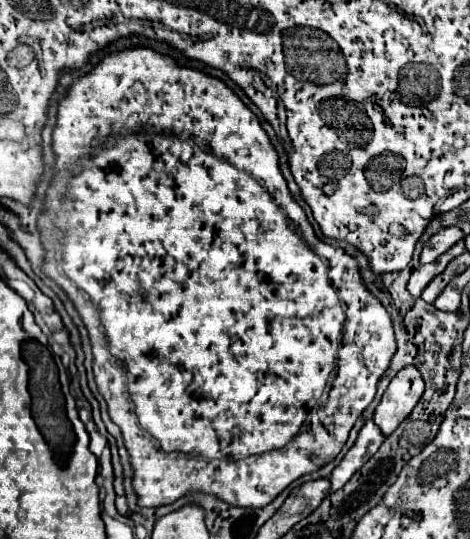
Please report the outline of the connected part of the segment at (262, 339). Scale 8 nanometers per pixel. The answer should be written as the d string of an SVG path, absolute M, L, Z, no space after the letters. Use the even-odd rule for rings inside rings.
M135 47L135 49L123 49L123 51L117 51L109 57L103 57L87 75L83 75L71 83L67 95L59 101L57 123L55 123L52 134L52 148L55 153L53 168L56 174L64 176L64 181L67 180L67 183L65 183L65 189L59 199L55 199L55 203L45 203L44 212L47 213L43 213L37 220L38 230L42 230L40 231L41 242L46 251L41 269L59 287L63 287L63 291L73 301L77 313L81 315L81 319L89 331L89 341L93 347L95 383L97 383L99 393L107 401L107 411L109 411L111 421L115 425L119 425L119 429L123 433L123 443L129 453L129 463L133 467L133 489L137 495L137 505L139 507L161 507L161 505L171 505L189 493L209 493L209 495L215 495L217 499L221 499L233 507L263 509L283 489L287 489L295 479L321 469L323 465L329 463L329 459L333 461L339 455L339 451L343 449L351 427L355 425L359 415L373 401L375 391L377 391L377 381L387 371L391 357L397 351L393 323L391 323L387 309L381 305L381 301L365 287L357 261L351 255L347 255L343 249L331 247L331 245L323 243L321 239L317 239L311 223L307 221L305 211L295 203L293 195L289 193L287 181L279 169L279 155L277 155L275 147L271 145L269 135L261 127L257 115L221 79L205 75L203 71L193 69L193 67L181 67L173 57L157 53L151 47ZM115 127L117 127L117 133L125 133L125 135L117 135L117 137L109 139L101 149L93 151L89 155L89 159L83 159L73 169L73 175L67 179L67 172L71 169L71 161L79 161L79 157L83 157L83 153L87 153L87 149L91 149L91 145L95 145L95 141L103 141L103 137L115 135ZM57 237L61 237L59 247L61 247L63 271L71 281L67 281L67 277L63 277L61 265L57 265L57 261L55 261L57 260L55 259ZM75 285L79 289L83 289L99 309L95 309L95 305L91 305L91 301L85 297L85 293L79 291ZM99 311L101 311L101 325L105 329L107 339L103 337L103 331L99 325ZM111 355L125 369L127 391L125 391L123 371L111 363L111 359L113 359ZM335 367L337 367L337 375L335 375L335 383L329 391L329 399L327 399L329 407L327 409L317 407L321 401L321 395L327 387L329 373L333 373ZM323 417L331 419L331 429L327 429L323 425ZM179 453L197 455L201 459L179 457Z

